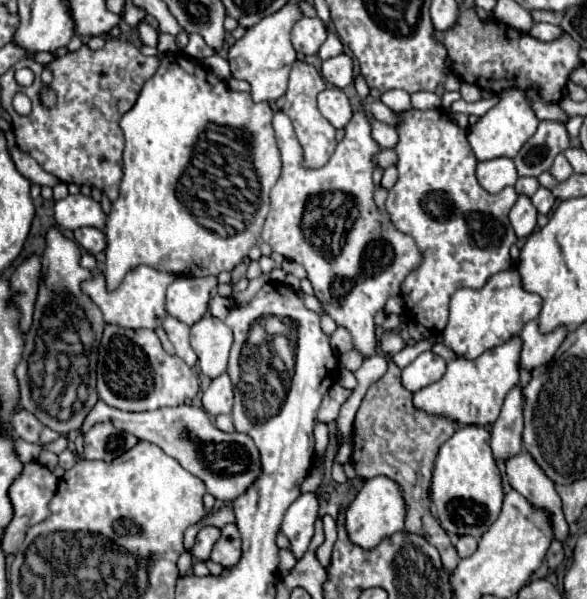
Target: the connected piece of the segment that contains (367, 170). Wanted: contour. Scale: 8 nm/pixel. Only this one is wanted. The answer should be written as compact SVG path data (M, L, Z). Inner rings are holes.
M360 111L346 125L346 135L328 163L320 169L302 169L302 149L292 135L290 119L284 113L274 113L272 127L280 149L282 175L270 191L272 209L264 221L262 241L270 243L272 251L304 265L324 311L338 327L350 331L354 349L368 359L376 355L378 347L374 313L384 309L390 295L400 293L400 283L422 259L414 239L394 229L388 213L380 213L374 205L372 157L380 151L380 145L372 139L370 123Z

